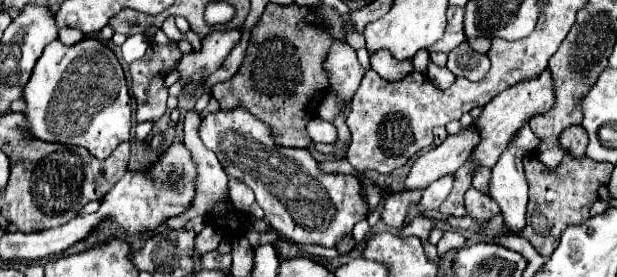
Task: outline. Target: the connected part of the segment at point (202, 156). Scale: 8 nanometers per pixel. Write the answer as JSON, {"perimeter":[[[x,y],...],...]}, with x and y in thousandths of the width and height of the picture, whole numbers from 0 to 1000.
{"perimeter":[[[308,397],[308,404],[298,419],[298,484],[301,484],[301,491],[298,491],[298,527],[301,527],[305,549],[311,556],[311,585],[314,585],[314,599],[318,599],[318,693],[314,693],[311,736],[308,736],[308,751],[305,751],[301,765],[295,765],[292,780],[276,787],[276,794],[269,794],[266,809],[259,809],[259,816],[253,823],[253,838],[263,838],[263,823],[272,823],[272,816],[276,816],[276,823],[298,823],[298,809],[301,809],[305,794],[311,794],[311,787],[318,787],[318,780],[337,780],[337,773],[347,758],[350,729],[370,711],[370,635],[366,621],[360,614],[360,599],[353,592],[353,570],[327,520],[324,484],[321,484],[324,440],[327,440],[327,426],[324,426],[314,397]]]}

